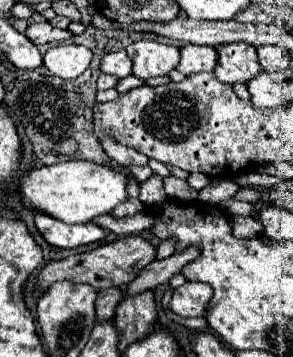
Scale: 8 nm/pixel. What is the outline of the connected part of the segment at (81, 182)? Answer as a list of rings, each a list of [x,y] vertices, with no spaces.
[[[67,160],[53,166],[29,170],[21,178],[19,196],[25,208],[53,216],[65,224],[85,224],[95,216],[111,212],[117,204],[125,202],[127,178],[113,172],[109,166],[99,166],[85,160]]]

